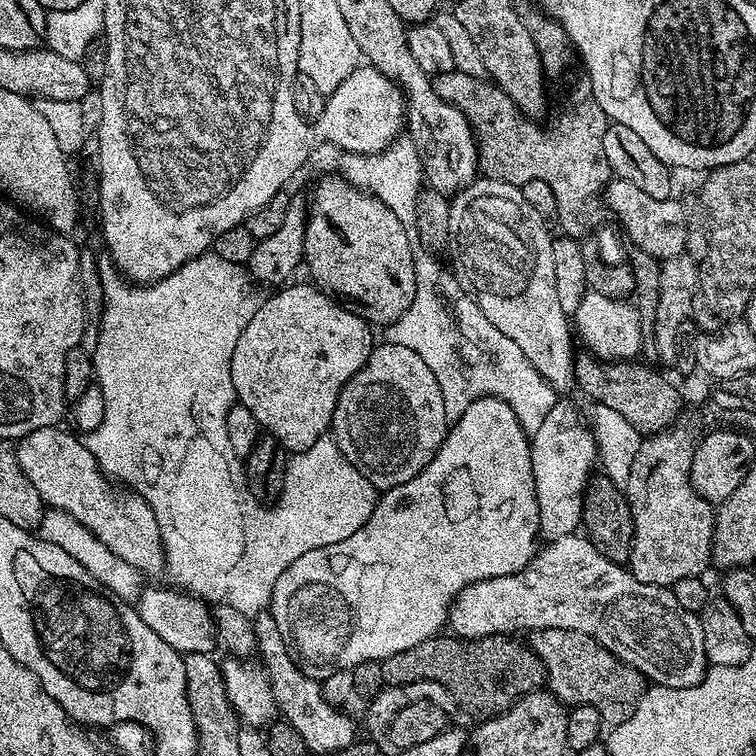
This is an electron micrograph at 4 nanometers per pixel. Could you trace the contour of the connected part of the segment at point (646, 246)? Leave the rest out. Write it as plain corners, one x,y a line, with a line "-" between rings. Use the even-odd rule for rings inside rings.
615,178
609,180
602,195
607,211
616,215
617,222
624,227
625,234
632,239
636,250
650,254
661,262
685,255
688,246
689,217
684,216
684,208
676,198
650,198
650,194
638,190
638,186

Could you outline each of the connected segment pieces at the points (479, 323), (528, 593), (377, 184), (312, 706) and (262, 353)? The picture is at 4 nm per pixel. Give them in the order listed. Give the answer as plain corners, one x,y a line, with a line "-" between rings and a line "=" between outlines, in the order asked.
420,250
416,257
416,293
414,302
392,324
387,325
387,343
406,346
414,350
430,366
438,386
442,390
442,402
446,402
449,421
455,422
466,408
483,396
496,396
514,410
518,422
525,432
531,434
542,426
546,414
556,405
558,394
545,387
544,396
536,396
542,389
544,379
538,370
518,350
517,344
510,342
486,314
476,304
476,299
468,295
460,285
460,279
447,263
435,260
433,253
=
573,534
566,538
547,541
547,543
537,551
536,557
520,572
506,574
498,578
490,578
489,580
479,580
463,588
456,596
452,607
448,609
447,627
450,629
451,635
461,640
481,640
487,636
520,634
516,632
522,631
523,628
528,628
527,630
539,630
542,628
578,630
582,634
590,634
603,648
610,650
610,654
614,654
622,662
626,662
631,668
641,672
645,681
662,688
689,688
690,686
694,686
704,679
704,673
707,672
710,667
708,659
706,658
704,643
702,642
702,626
700,625
699,615
694,612
682,610
682,606
678,606
678,598
674,598
671,587
638,582
638,578
634,578
632,571
625,567
625,565
615,564
606,558
602,558
602,554
598,554
598,550
594,550
594,546
590,543
588,537
583,534
=
397,138
389,148
383,148
372,156
354,154
353,152
339,157
339,175
343,176
353,188
361,188
372,196
377,196
406,226
416,223
416,199
420,196
425,183
424,169
420,166
420,156
414,151
411,139
=
265,610
253,617
256,649
259,659
264,665
265,672
271,680
271,690
279,715
302,736
309,753
332,752
339,754
344,748
357,743
356,724
347,716
347,711
337,705
326,702
321,681
310,678
296,663
295,657
282,638
282,632
272,616
271,611
=
296,283
273,291
276,293
261,303
258,314
246,322
238,338
238,346
234,346
234,358
230,358
230,378
234,382
237,401
246,406
250,414
254,414
267,435
274,437
292,454
314,446
314,442
318,442
318,438
331,429
338,394
342,394
346,382
350,382
350,378
362,370
374,347
373,329
368,321
361,318
359,311
345,306
339,299
311,283

